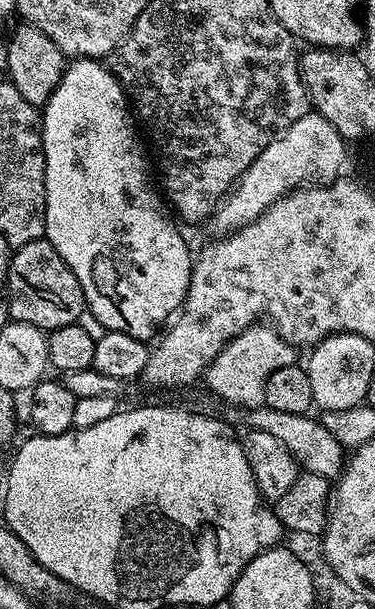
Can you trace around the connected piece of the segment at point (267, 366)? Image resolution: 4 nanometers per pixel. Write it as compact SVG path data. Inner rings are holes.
M254 325L235 336L215 357L215 361L211 361L211 365L205 370L203 383L223 402L231 403L235 407L263 407L267 393L267 377L271 377L275 369L283 369L287 365L297 363L297 355L298 348L292 347L272 326Z

